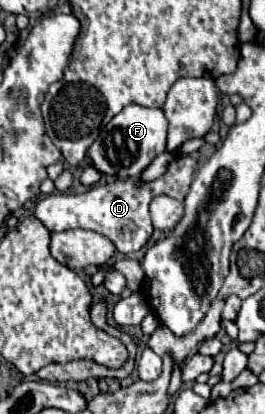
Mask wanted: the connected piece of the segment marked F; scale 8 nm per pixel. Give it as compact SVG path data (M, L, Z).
M129 104L119 112L91 144L89 156L93 166L101 174L113 174L117 178L137 178L141 172L167 148L167 118L159 108L143 108L139 104Z

